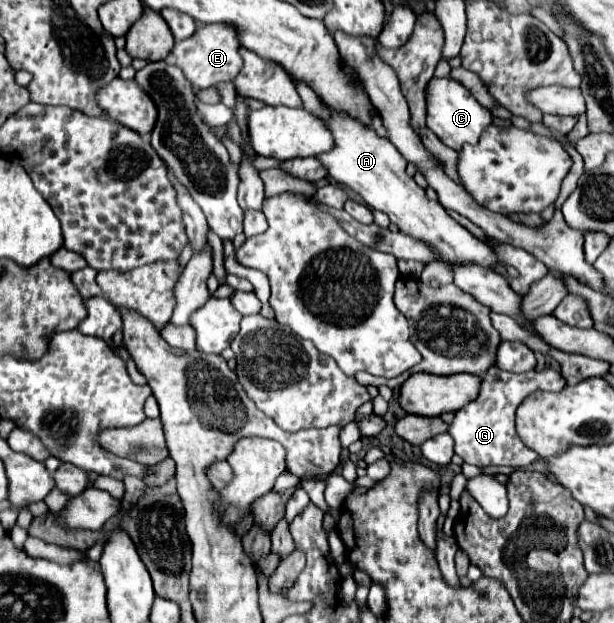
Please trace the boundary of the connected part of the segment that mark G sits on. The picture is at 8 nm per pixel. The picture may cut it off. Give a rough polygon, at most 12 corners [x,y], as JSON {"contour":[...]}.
{"contour":[[490,368],[448,434],[474,466],[526,468],[538,454],[514,428],[534,390],[566,386],[554,368]]}

